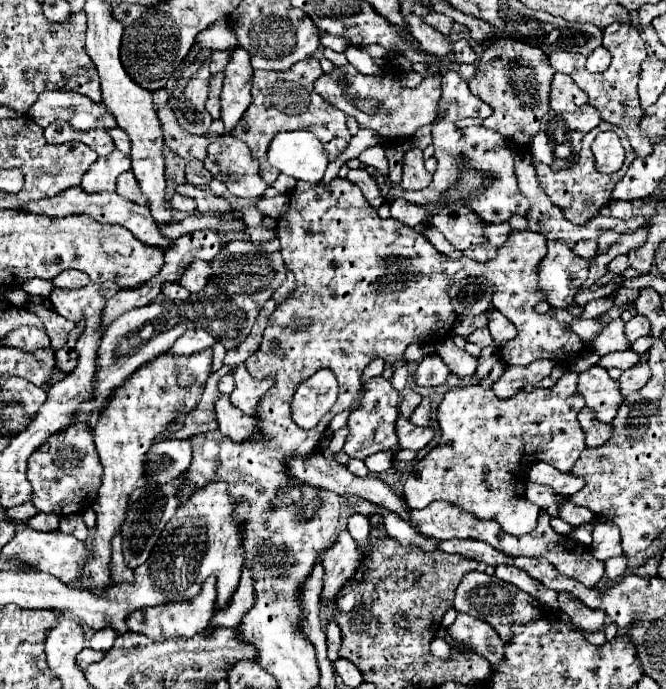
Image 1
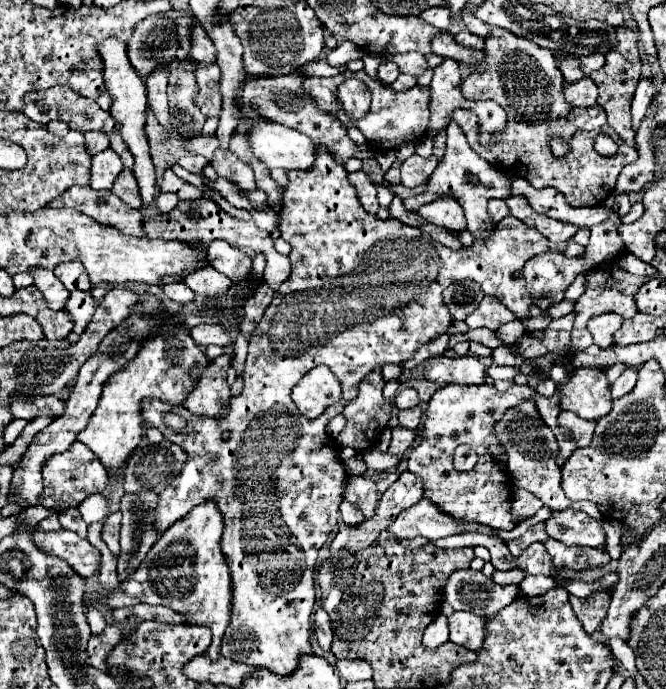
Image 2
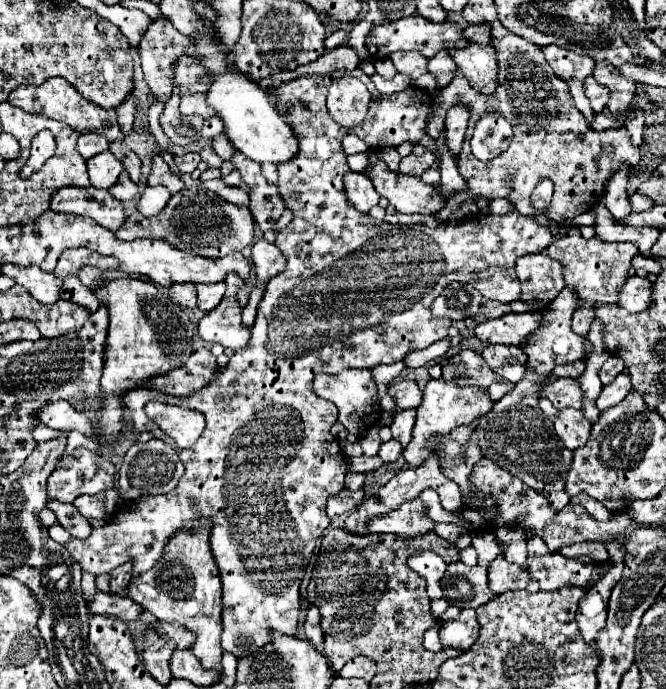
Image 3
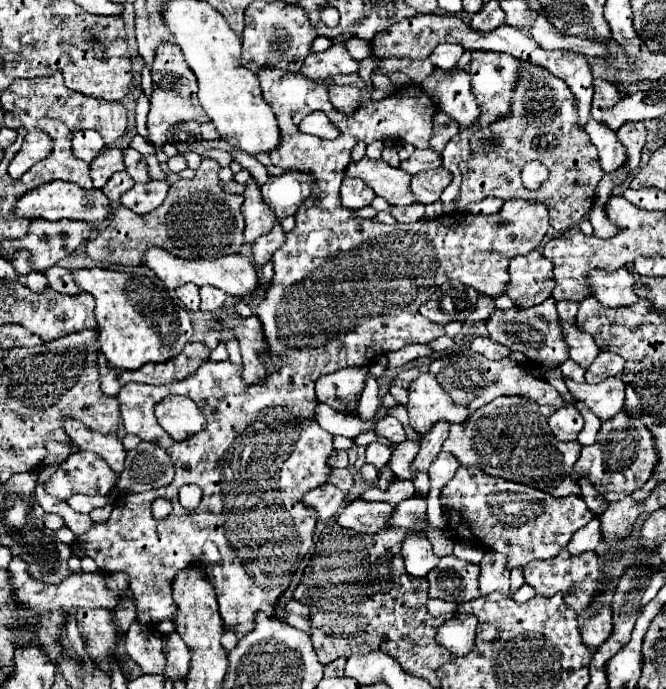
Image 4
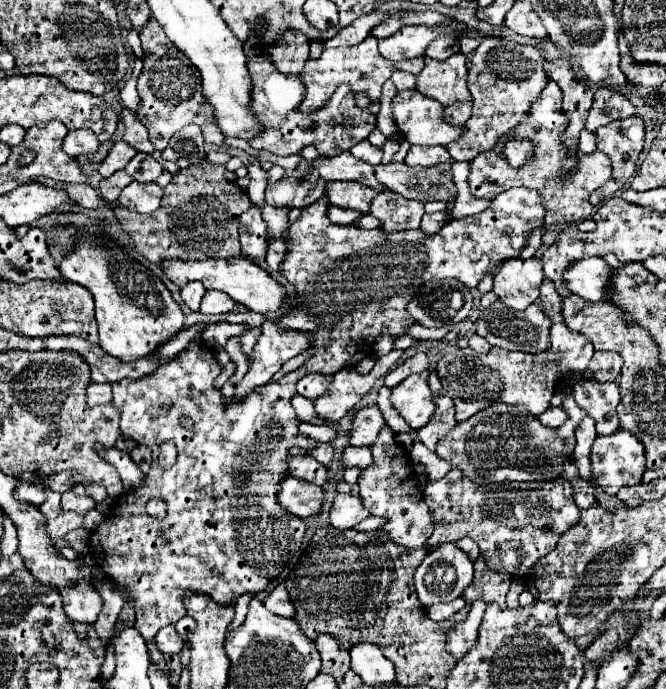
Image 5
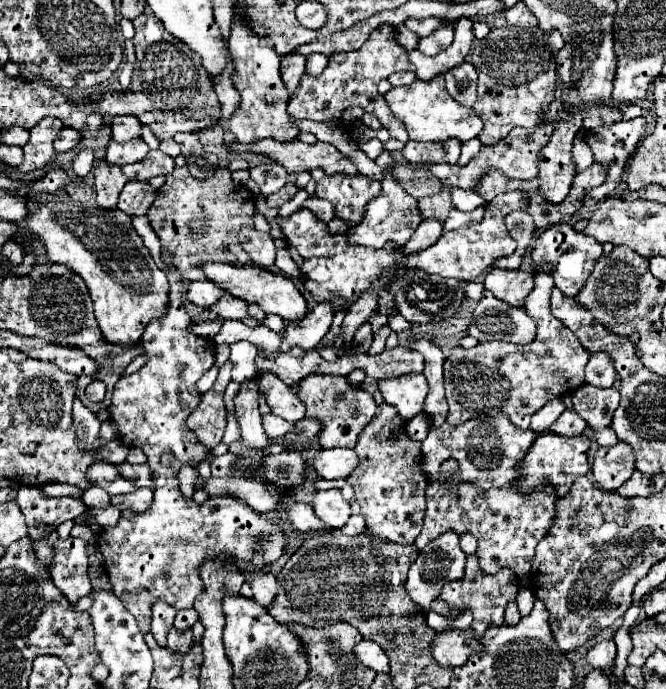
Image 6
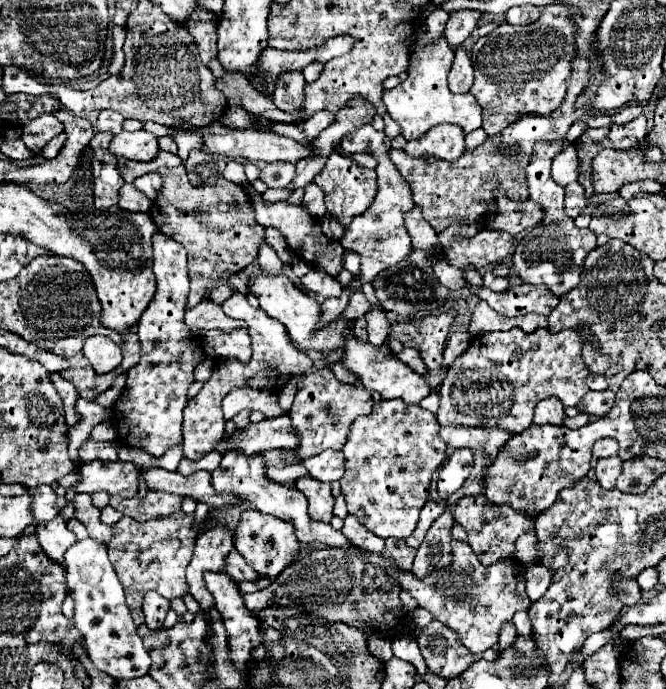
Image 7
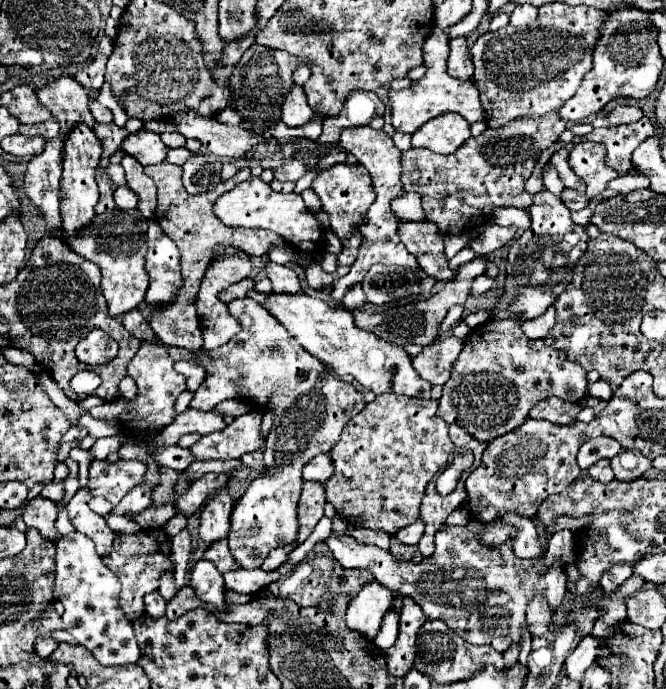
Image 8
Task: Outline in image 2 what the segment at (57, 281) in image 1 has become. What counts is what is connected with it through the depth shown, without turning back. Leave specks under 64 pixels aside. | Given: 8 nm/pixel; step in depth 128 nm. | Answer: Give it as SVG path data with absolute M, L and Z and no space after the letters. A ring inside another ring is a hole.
M68 262L68 264L60 264L58 268L54 268L54 274L60 278L60 282L69 292L76 289L90 290L91 285L85 285L84 272L84 266L78 262Z

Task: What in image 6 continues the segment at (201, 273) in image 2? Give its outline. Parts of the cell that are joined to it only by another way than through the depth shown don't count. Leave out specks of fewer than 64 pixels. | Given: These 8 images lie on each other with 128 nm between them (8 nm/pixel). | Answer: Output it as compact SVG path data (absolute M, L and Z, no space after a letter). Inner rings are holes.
M224 292L222 298L210 308L212 312L216 312L220 318L228 318L228 320L244 320L248 314L248 304L242 302L240 298L234 298L232 294Z

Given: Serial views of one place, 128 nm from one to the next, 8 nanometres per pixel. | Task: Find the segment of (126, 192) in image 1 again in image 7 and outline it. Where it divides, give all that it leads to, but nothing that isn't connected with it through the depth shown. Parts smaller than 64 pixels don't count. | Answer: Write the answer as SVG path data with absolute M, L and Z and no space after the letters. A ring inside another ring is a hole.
M96 132L90 148L94 150L92 174L94 174L94 206L106 210L118 204L118 190L124 186L124 178L118 170L118 158L108 152L108 144L114 136Z

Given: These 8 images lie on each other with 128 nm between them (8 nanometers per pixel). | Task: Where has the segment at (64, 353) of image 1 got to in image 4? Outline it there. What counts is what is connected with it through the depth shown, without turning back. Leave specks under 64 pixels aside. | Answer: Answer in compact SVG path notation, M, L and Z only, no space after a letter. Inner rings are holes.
M52 266L50 270L44 272L44 276L48 278L52 290L56 290L56 292L60 292L60 294L68 294L68 296L74 296L74 294L84 292L84 290L74 282L74 278L70 278L70 274L72 274L70 270L64 270L64 268L60 268L60 266Z

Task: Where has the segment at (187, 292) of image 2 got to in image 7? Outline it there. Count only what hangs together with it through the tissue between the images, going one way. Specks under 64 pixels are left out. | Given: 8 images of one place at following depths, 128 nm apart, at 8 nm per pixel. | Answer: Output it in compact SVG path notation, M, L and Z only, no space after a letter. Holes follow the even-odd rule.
M218 284L216 288L208 290L208 300L212 300L214 304L222 304L224 300L228 300L232 296L232 288L228 284Z

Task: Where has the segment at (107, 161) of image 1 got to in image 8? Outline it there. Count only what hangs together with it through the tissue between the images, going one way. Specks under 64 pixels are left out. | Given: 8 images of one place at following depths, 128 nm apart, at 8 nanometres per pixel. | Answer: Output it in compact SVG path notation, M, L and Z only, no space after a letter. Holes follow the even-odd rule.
M148 130L128 134L128 138L122 142L120 150L134 156L142 166L164 162L166 152L168 152L168 148L160 140L160 136L156 132L148 132Z

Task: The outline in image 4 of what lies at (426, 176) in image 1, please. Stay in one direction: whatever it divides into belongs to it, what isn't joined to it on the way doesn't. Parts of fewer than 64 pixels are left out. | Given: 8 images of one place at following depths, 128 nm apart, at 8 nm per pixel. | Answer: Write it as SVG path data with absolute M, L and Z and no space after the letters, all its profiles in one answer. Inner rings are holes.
M416 150L408 160L400 162L400 168L408 174L418 174L422 170L432 170L432 168L440 168L442 166L442 158L440 154L436 154L434 150Z

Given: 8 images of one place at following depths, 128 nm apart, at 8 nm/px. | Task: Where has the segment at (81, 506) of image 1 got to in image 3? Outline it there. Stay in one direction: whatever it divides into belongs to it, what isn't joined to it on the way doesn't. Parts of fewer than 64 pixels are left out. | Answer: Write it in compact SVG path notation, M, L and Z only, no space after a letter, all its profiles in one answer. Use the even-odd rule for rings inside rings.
M78 448L72 450L48 478L48 500L74 502L82 494L98 494L114 488L116 468L100 454Z

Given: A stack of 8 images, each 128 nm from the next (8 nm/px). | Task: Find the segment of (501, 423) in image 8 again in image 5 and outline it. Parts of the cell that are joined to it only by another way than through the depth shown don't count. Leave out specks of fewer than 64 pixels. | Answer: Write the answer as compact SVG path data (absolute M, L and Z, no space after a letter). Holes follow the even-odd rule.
M544 280L540 288L540 298L536 300L544 308L546 314L550 314L552 320L552 346L548 352L542 354L524 354L524 352L510 352L504 348L492 348L488 354L478 354L470 348L456 348L450 354L442 356L436 364L436 372L440 376L440 382L444 384L444 390L450 394L450 398L456 404L456 420L464 422L476 412L488 408L494 402L504 402L504 404L524 404L530 414L540 416L548 406L552 398L552 382L564 382L568 374L572 372L582 372L586 370L594 346L592 342L578 334L572 332L564 318L562 318L562 298L556 292L554 284L550 280Z

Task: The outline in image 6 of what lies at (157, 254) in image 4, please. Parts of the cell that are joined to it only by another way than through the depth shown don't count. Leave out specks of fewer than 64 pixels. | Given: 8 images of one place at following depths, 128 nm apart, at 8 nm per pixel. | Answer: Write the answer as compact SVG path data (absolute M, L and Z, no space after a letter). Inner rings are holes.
M202 262L198 268L204 272L206 280L214 282L216 286L222 286L228 294L242 298L244 302L252 304L256 302L266 314L278 314L288 322L298 322L306 316L306 300L294 286L294 282L282 274L272 274L266 268L258 266L234 266L234 264L224 264L224 262Z

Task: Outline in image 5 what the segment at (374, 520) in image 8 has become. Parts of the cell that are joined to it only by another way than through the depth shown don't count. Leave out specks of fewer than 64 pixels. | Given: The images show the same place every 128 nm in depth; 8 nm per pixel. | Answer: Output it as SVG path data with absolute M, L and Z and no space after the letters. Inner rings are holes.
M384 428L376 440L376 444L370 446L374 454L374 464L364 468L358 486L360 486L360 498L364 500L364 506L374 516L386 516L388 522L382 528L392 542L406 546L406 548L424 548L426 538L434 532L434 520L430 518L428 506L422 500L422 488L418 484L418 478L414 476L408 452L404 446L398 446L394 442L394 432L390 428Z

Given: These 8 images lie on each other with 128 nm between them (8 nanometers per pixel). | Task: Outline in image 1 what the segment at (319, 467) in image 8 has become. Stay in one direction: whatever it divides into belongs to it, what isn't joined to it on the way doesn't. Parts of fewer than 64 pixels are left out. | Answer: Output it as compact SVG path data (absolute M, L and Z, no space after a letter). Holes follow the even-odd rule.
M398 418L396 422L396 430L398 430L398 440L402 448L408 450L422 450L432 438L434 438L434 430L432 428L418 428L412 422Z

